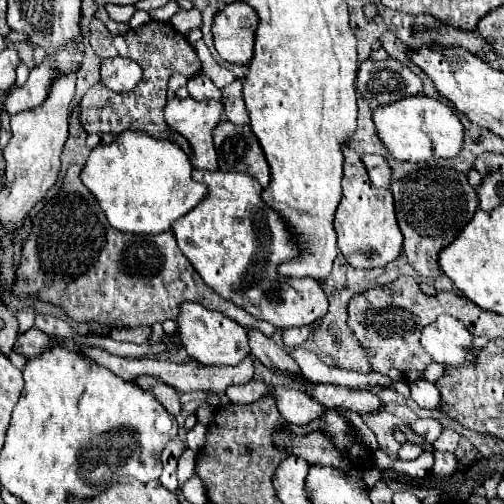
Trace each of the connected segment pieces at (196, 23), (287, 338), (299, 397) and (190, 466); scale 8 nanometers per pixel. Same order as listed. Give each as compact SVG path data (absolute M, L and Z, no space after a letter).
M198 9L178 11L178 13L170 19L170 23L174 25L174 29L178 29L178 31L182 31L182 33L186 35L190 29L194 29L194 27L202 27L202 15L200 15Z
M300 327L300 329L286 329L282 331L282 341L286 349L294 349L298 345L302 345L310 335L310 327Z
M280 385L274 387L274 395L278 401L278 411L294 425L306 425L324 413L324 407L300 389Z
M186 449L184 455L178 459L178 481L184 483L194 475L194 465L196 465L196 453L192 449Z

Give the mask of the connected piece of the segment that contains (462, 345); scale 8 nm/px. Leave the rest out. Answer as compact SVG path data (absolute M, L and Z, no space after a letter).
M442 315L434 323L426 325L426 329L422 329L420 343L430 357L442 365L464 365L474 359L474 353L470 351L474 349L472 335L450 315Z

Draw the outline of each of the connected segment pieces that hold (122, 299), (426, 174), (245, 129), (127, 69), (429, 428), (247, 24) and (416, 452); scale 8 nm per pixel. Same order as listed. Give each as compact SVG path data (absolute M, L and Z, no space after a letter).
M70 165L62 183L62 191L58 191L50 201L46 201L46 205L38 211L38 215L32 221L32 231L22 247L22 261L16 269L16 279L12 285L12 293L18 299L34 297L64 309L68 319L76 323L96 321L108 327L152 327L154 323L174 319L178 315L180 303L196 301L206 305L208 309L224 313L226 317L234 319L244 327L260 329L268 337L272 337L278 331L276 325L254 319L242 307L236 307L232 301L226 301L214 289L210 289L198 277L190 261L182 255L170 231L158 235L130 235L112 229L102 209L98 207L94 195L80 181L80 171L80 165Z
M392 161L392 195L396 205L396 219L404 235L404 255L408 263L426 279L436 279L440 275L438 269L438 253L450 241L454 241L460 229L472 219L478 209L476 189L470 187L464 173L454 169L446 169L434 165L430 161L424 163L402 163Z
M226 119L220 121L214 127L214 147L222 171L246 173L258 179L262 187L268 185L270 169L250 125L234 125Z
M114 57L102 61L100 75L102 75L102 83L108 89L124 93L124 91L132 91L134 85L138 85L138 81L142 79L142 69L138 63L130 59Z
M416 419L408 425L416 435L420 435L426 443L432 443L434 439L440 437L442 425L436 419Z
M244 1L224 5L212 23L214 47L224 61L246 65L252 57L258 15Z
M408 441L401 446L398 456L401 460L412 460L419 457L422 452L423 450L420 446L412 444Z

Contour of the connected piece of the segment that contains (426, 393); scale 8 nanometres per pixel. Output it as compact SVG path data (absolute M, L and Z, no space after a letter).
M414 379L408 383L410 387L410 399L416 401L424 409L436 409L436 401L440 401L440 393L434 383L426 379Z

